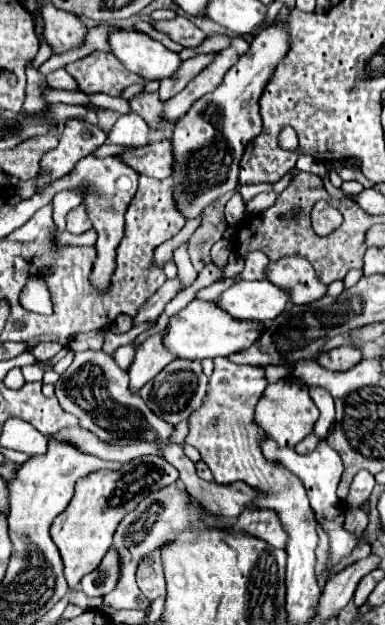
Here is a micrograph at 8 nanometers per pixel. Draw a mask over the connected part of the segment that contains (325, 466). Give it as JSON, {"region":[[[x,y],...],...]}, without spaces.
{"region":[[[271,438],[261,440],[261,450],[265,452],[267,460],[279,460],[287,470],[291,470],[297,478],[301,478],[301,482],[303,482],[303,486],[307,490],[307,496],[311,500],[311,508],[315,512],[315,518],[319,520],[319,524],[323,526],[323,530],[329,536],[329,544],[331,544],[331,548],[329,548],[329,560],[327,560],[327,568],[323,570],[323,578],[325,578],[325,582],[329,582],[329,578],[335,576],[337,562],[341,562],[341,558],[347,558],[351,554],[351,550],[357,546],[357,542],[363,538],[363,534],[355,536],[355,534],[349,534],[343,528],[345,512],[341,510],[339,498],[335,494],[339,478],[341,478],[341,472],[343,472],[343,464],[341,464],[339,454],[325,440],[317,446],[317,450],[313,450],[311,454],[305,454],[305,456],[297,454],[293,448],[277,448],[277,444]]]}

